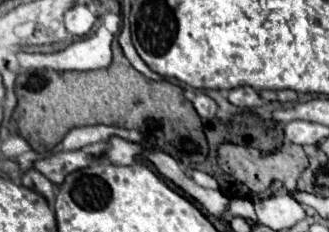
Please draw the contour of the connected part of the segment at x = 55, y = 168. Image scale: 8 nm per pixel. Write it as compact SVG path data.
M78 149L78 151L54 153L52 157L46 157L46 159L38 161L34 167L42 175L46 175L52 183L60 185L68 173L72 173L76 169L82 169L82 167L88 167L92 161L98 161L98 155L92 155L92 153L86 153L86 151Z

